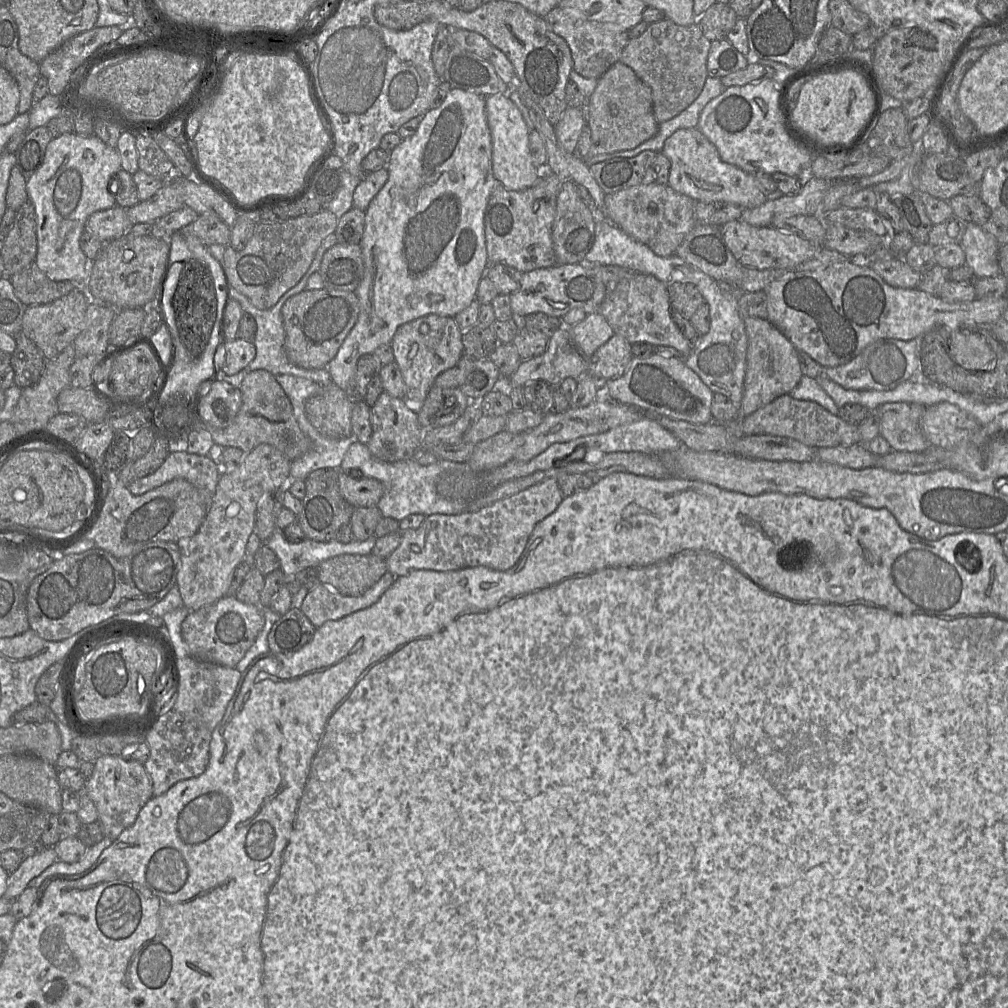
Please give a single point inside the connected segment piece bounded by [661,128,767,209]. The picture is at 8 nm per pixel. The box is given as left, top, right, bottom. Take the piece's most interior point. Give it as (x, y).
(696, 170)

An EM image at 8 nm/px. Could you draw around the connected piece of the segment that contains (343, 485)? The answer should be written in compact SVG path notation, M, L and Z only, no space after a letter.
M340 471L339 489L344 499L353 507L374 507L383 496L382 483L374 478L353 479Z

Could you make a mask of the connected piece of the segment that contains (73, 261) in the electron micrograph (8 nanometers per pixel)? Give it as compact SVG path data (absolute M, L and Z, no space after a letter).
M64 133L58 137L53 137L48 143L42 165L30 176L26 181L26 191L28 200L33 204L36 214L36 235L37 235L37 254L35 264L37 267L51 280L53 281L70 281L76 284L75 289L84 289L85 282L88 278L88 271L90 263L93 260L89 260L80 248L80 237L85 231L85 224L91 214L96 211L106 210L116 205L116 198L108 191L109 179L116 175L121 169L121 158L116 148L112 148L105 144L101 139L95 135L80 136L76 133Z

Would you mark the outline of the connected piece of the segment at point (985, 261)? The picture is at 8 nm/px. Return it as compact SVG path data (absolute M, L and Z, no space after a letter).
M968 222L960 245L965 253L965 264L978 278L996 276L1000 273L1000 245L994 236L982 229L981 225Z

